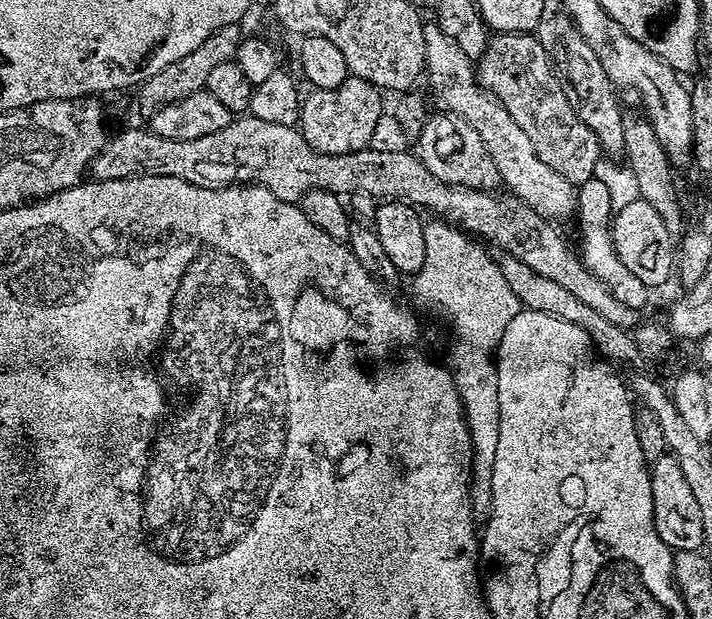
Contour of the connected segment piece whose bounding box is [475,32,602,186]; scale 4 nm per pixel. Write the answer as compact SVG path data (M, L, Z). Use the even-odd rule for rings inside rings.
M501 32L488 41L488 49L480 56L475 65L476 79L487 90L493 92L502 106L506 106L506 114L518 122L521 130L526 130L526 138L534 142L534 154L550 166L550 170L558 170L566 182L581 185L587 180L593 179L595 164L602 159L600 143L586 126L570 110L570 102L566 102L566 94L562 94L562 86L558 86L558 78L554 78L550 62L546 58L546 50L537 43L535 35L526 32Z

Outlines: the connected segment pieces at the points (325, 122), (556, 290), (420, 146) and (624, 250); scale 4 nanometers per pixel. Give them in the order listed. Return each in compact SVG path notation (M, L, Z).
M351 75L337 88L313 89L309 93L301 101L298 127L311 148L333 156L369 147L378 118L384 115L384 96L378 88Z
M497 248L494 252L494 259L498 270L502 270L502 278L506 278L506 282L510 282L510 290L514 290L514 294L527 311L541 312L547 316L558 318L562 322L570 322L574 326L585 328L589 338L592 339L592 347L605 361L611 362L613 365L632 364L640 360L631 331L614 326L614 322L606 322L606 318L602 318L602 314L598 314L598 310L590 310L590 306L586 306L586 302L574 298L574 294L570 294L570 290L558 286L558 282L550 282L550 278L542 278L542 274L530 270L530 266L526 266L526 262L514 258L514 254Z
M440 110L437 116L436 113L429 115L422 126L422 134L414 141L414 148L426 170L430 170L434 178L442 178L442 182L482 192L492 192L501 187L498 166L494 166L494 158L490 158L486 146L482 146L478 130L472 129L453 112Z
M638 199L631 202L630 206L625 206L614 212L610 221L610 231L612 233L612 245L626 270L630 274L635 274L641 282L646 282L649 289L656 290L659 284L664 284L674 276L674 239L666 231L662 217L650 206L649 202Z

